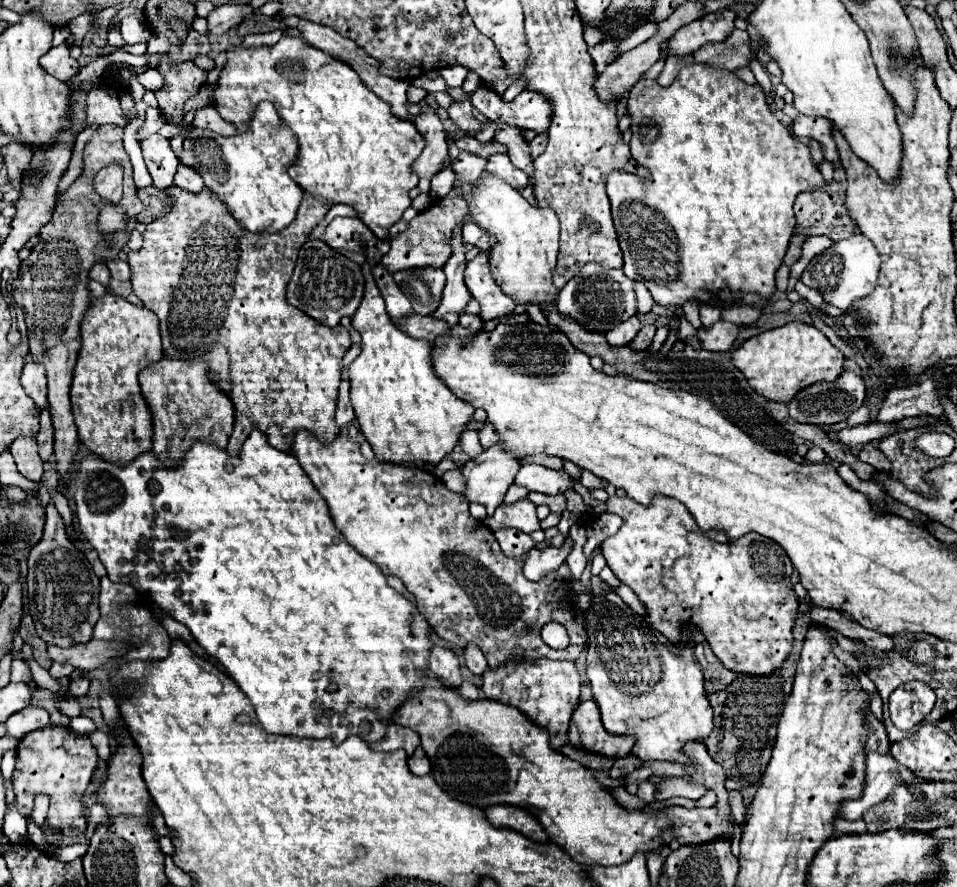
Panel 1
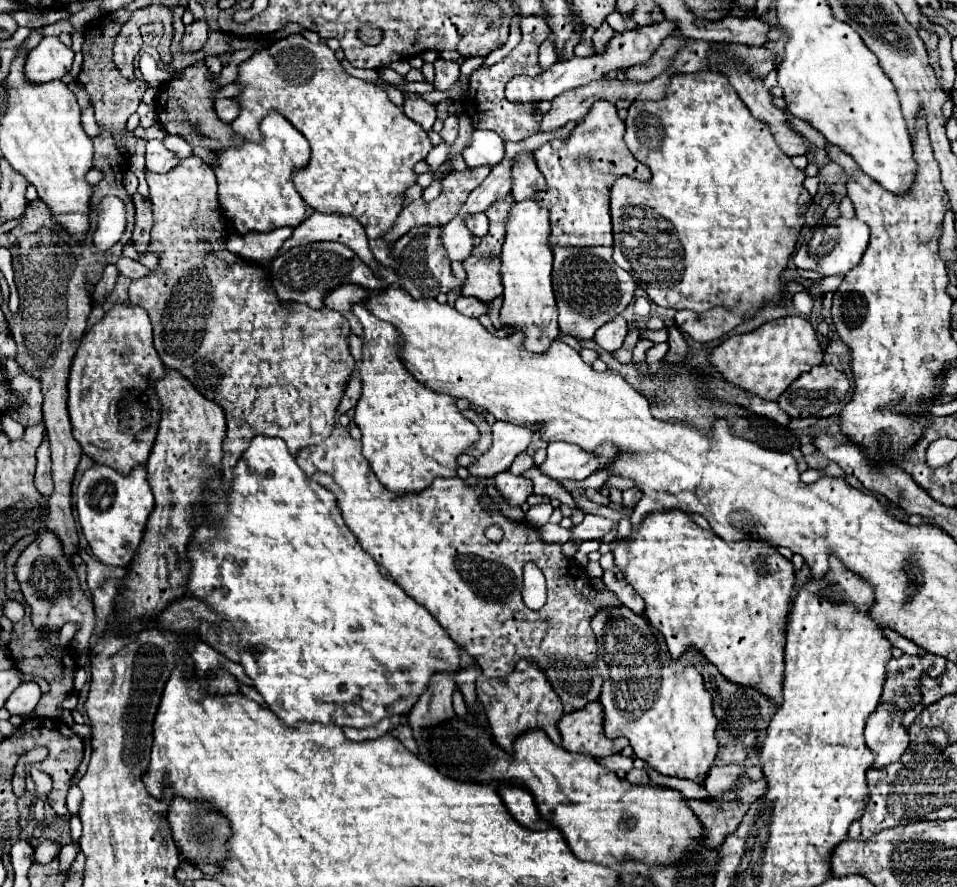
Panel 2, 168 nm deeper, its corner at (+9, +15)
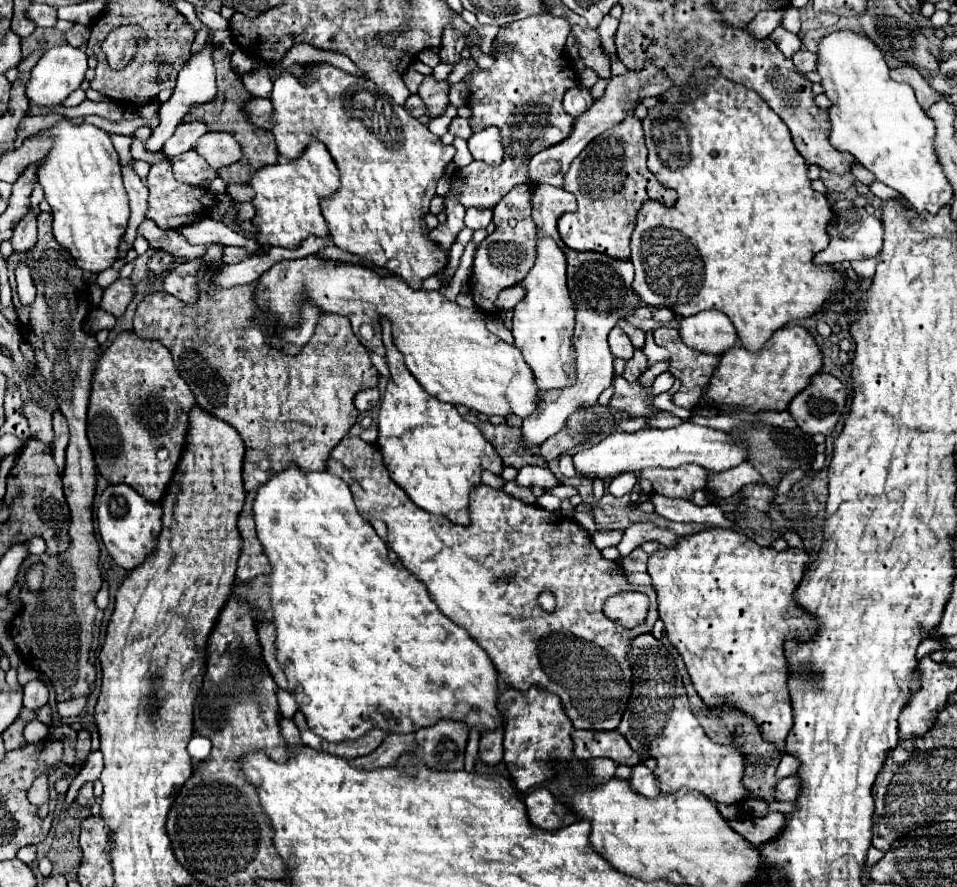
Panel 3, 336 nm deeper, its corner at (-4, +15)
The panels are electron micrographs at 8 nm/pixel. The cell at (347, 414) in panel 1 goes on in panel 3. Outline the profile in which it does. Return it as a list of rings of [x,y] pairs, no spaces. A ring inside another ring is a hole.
[[[365,389],[365,391],[359,391],[359,393],[355,395],[355,407],[357,407],[361,413],[365,413],[365,411],[373,409],[373,407],[379,403],[379,399],[381,399],[379,389]]]

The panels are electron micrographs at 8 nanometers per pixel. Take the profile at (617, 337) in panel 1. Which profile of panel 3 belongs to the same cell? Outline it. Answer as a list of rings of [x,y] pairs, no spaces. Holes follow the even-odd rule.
[[[615,327],[609,335],[609,345],[611,345],[611,353],[623,361],[629,361],[633,357],[635,347],[631,345],[631,339],[623,333],[621,327]]]

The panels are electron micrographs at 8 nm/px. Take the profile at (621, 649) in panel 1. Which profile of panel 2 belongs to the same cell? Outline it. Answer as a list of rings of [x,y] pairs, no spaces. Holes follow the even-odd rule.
[[[604,607],[600,609],[590,623],[600,653],[594,661],[598,675],[604,679],[600,691],[600,703],[604,709],[604,733],[610,739],[626,737],[636,753],[636,757],[644,759],[650,767],[654,767],[662,775],[692,779],[696,783],[704,783],[708,769],[714,763],[718,741],[714,737],[716,717],[712,713],[712,697],[704,687],[704,679],[696,665],[686,665],[682,671],[674,671],[668,661],[662,661],[662,653],[658,653],[658,639],[652,633],[650,623],[636,615],[632,609],[620,607]]]

